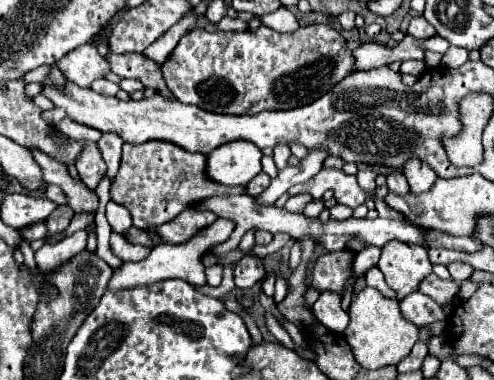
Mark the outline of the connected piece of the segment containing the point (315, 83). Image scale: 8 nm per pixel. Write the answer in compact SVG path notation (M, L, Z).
M308 25L294 33L276 33L270 27L258 31L204 31L194 29L182 37L174 53L162 65L168 89L184 105L196 105L220 115L256 115L260 111L286 111L308 105L328 93L350 73L350 51L340 33L328 25Z

